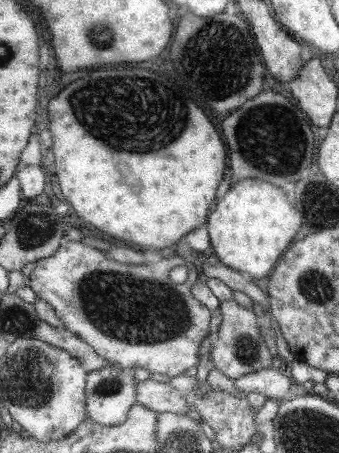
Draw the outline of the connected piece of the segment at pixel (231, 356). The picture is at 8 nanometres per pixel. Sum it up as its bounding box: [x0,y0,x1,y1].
[210,300,271,380]

